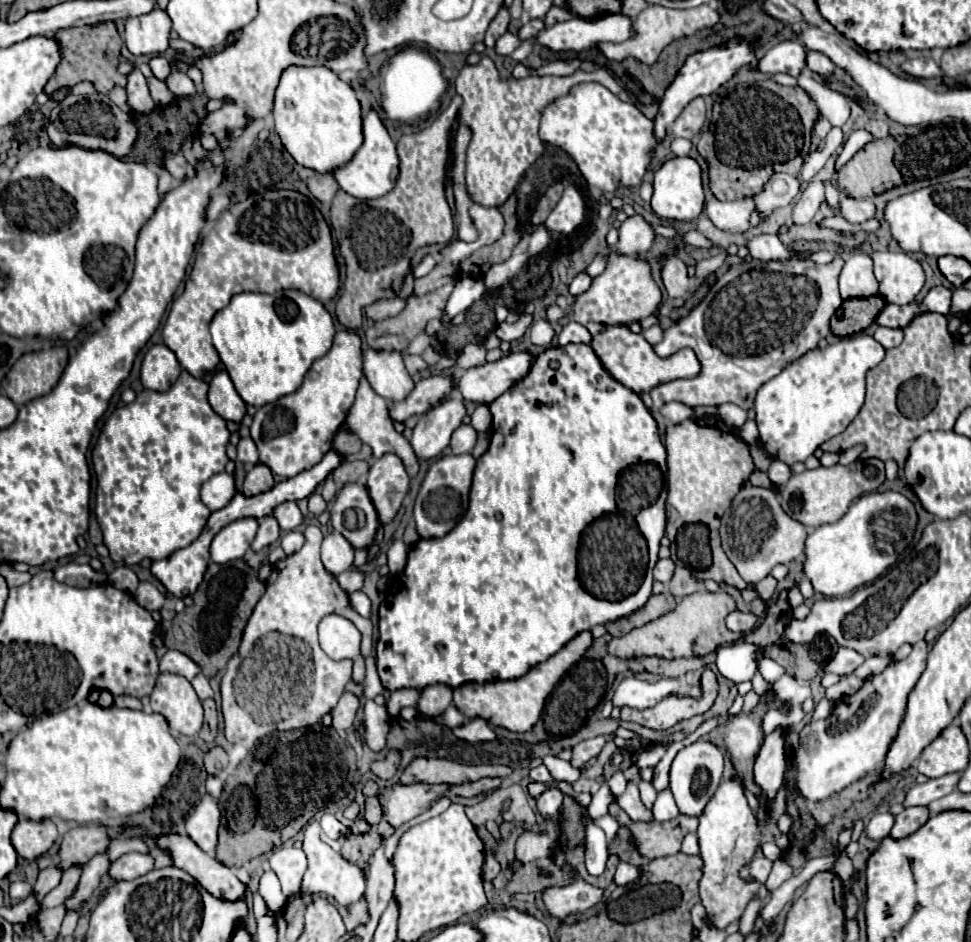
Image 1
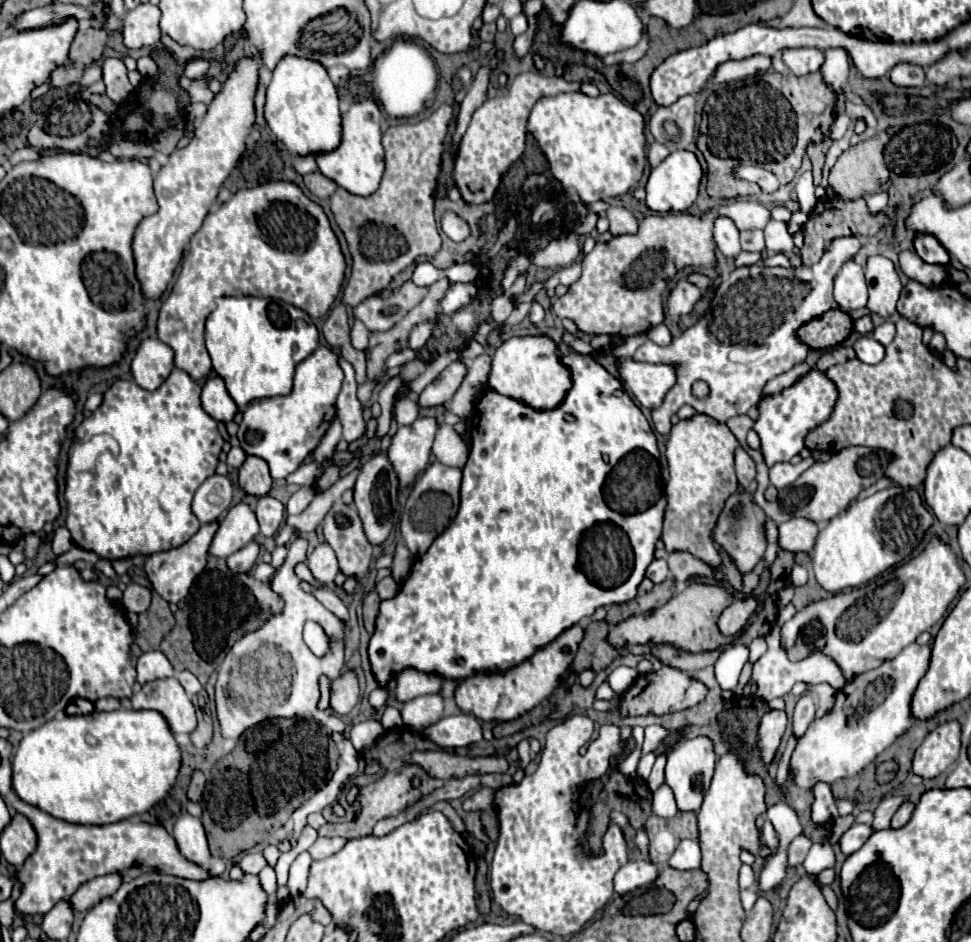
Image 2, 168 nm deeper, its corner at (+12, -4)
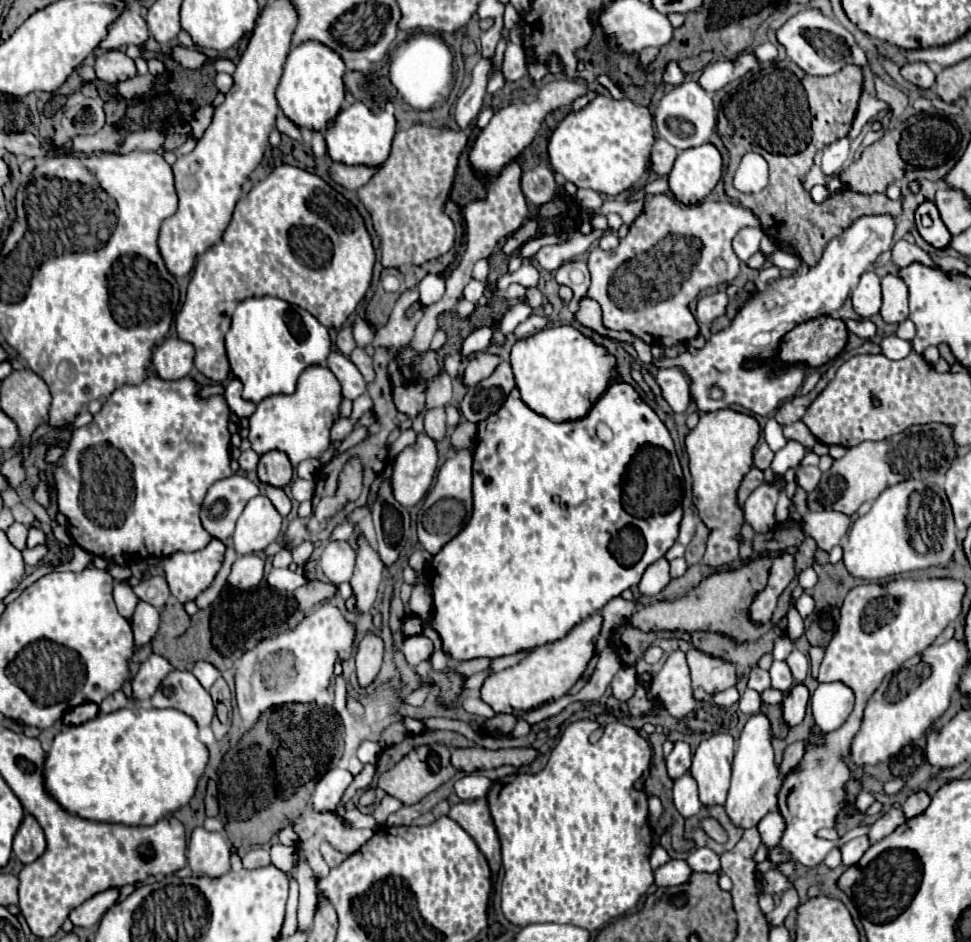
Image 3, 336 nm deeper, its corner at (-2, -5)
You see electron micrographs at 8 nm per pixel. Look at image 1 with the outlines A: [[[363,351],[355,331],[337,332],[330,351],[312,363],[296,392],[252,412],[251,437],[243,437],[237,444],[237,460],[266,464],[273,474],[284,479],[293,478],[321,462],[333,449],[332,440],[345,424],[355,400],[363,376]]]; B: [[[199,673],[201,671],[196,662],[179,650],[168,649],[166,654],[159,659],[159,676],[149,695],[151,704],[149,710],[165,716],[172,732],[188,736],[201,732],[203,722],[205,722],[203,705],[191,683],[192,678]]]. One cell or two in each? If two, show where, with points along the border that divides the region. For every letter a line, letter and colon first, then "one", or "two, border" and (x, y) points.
A: two, border (251, 437), (258, 452), (259, 462)
B: two, border (159, 673), (177, 673), (190, 681)

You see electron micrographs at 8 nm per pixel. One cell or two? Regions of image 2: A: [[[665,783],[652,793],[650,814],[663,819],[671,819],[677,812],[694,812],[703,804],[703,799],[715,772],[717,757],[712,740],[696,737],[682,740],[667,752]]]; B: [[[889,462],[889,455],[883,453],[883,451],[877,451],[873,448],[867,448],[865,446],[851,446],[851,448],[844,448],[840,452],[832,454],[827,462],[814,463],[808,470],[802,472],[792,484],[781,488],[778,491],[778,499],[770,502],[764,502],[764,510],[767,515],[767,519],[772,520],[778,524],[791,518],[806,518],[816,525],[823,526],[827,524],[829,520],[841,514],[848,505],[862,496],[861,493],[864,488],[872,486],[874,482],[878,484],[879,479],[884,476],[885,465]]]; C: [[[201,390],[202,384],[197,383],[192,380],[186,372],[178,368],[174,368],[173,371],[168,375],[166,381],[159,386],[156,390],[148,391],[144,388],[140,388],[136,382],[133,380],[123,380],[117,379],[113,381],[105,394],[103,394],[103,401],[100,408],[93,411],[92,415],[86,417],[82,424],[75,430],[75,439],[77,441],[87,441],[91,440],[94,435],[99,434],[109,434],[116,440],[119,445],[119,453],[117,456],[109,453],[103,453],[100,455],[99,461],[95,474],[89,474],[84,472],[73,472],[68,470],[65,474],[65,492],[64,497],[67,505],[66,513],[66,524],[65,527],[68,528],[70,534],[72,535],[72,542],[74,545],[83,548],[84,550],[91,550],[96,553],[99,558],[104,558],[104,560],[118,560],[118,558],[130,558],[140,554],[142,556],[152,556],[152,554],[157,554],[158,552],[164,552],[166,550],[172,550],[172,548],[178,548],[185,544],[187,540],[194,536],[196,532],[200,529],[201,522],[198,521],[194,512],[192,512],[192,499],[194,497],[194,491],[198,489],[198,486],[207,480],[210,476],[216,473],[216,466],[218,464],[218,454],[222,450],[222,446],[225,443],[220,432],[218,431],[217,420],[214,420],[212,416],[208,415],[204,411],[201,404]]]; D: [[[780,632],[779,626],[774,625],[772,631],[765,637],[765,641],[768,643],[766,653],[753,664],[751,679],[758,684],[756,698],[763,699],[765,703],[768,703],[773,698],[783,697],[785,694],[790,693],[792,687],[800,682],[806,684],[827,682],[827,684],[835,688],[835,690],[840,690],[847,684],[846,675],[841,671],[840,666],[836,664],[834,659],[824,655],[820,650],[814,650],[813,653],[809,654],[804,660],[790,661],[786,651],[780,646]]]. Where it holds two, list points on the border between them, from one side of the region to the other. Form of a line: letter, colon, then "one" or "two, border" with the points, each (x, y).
A: two, border (664, 783), (671, 790), (675, 805), (679, 811)
B: one
C: one
D: one

